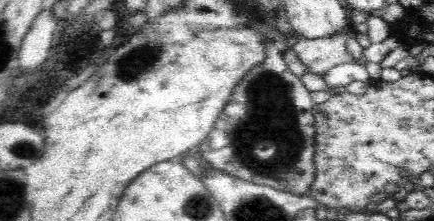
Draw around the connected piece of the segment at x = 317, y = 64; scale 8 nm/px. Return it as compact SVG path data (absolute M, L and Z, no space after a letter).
M350 22L342 30L326 38L292 37L292 49L307 67L307 72L325 76L341 63L355 61L347 52L347 44L345 44L349 30L353 30Z

